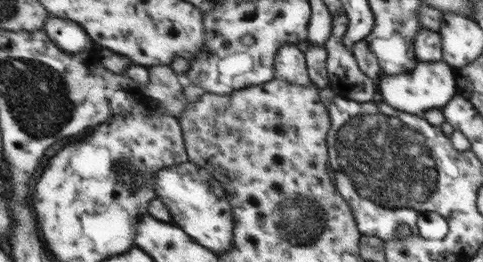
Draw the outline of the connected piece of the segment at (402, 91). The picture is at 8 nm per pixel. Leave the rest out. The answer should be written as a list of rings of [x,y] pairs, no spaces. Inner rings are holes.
[[[443,60],[439,62],[418,62],[417,66],[405,73],[382,75],[377,81],[378,91],[383,96],[383,102],[389,106],[407,112],[407,114],[423,114],[433,108],[442,109],[459,93],[455,68]]]

